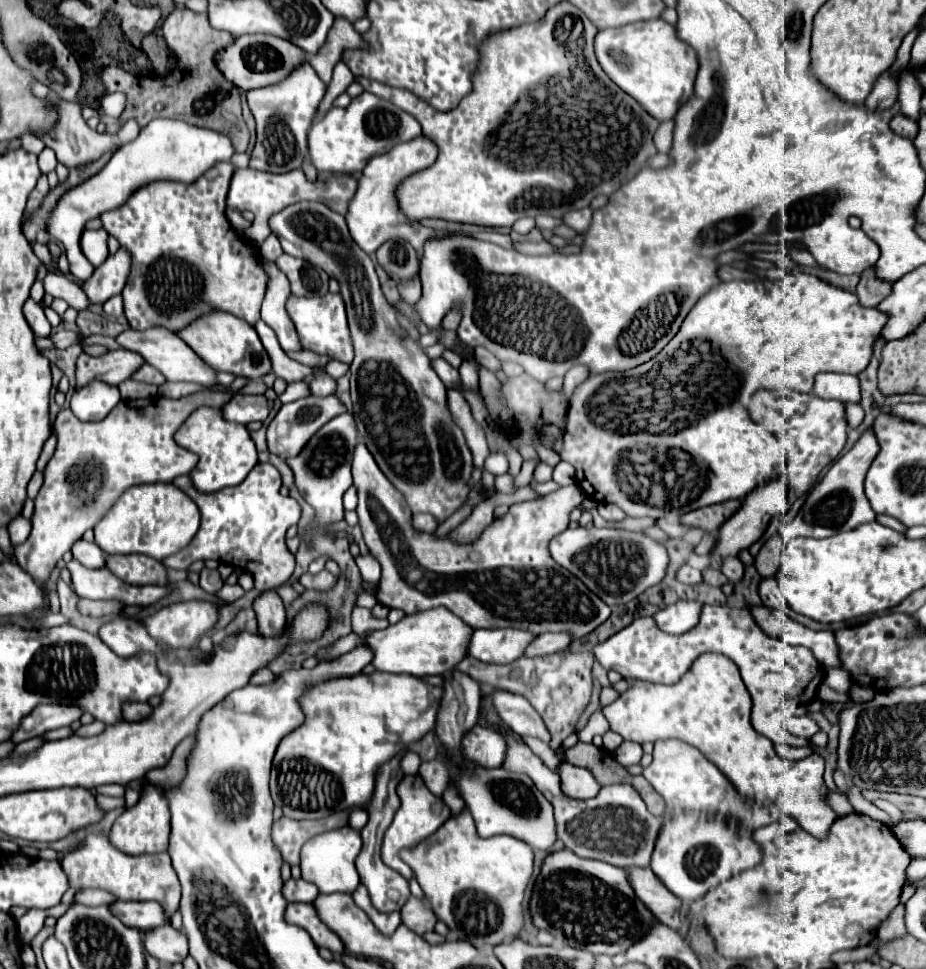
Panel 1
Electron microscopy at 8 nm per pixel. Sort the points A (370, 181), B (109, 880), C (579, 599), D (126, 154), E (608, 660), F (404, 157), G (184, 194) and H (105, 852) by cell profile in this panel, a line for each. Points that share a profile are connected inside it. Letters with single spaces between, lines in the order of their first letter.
A F
B H
C
D
E
G

